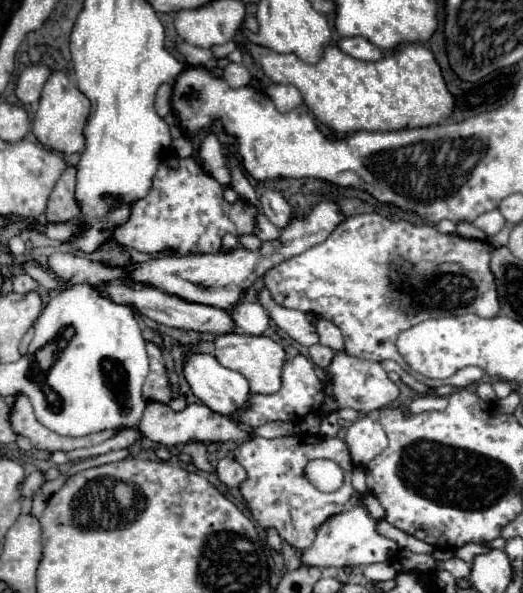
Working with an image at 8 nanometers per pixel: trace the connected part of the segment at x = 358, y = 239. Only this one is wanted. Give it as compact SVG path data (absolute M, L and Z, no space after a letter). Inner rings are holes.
M359 214L339 224L325 242L271 268L263 276L263 282L281 306L331 320L343 334L347 356L373 362L395 360L411 376L423 380L397 352L397 336L429 318L469 312L483 318L497 316L499 300L495 278L489 270L489 258L491 246L487 242L461 238L457 234L441 234L429 224L413 226L405 220L391 222L379 214ZM389 254L395 254L395 258L389 262L387 276L385 264ZM425 262L433 264L429 268L435 268L435 274L421 276L415 270L415 266ZM465 268L485 270L469 272Z

